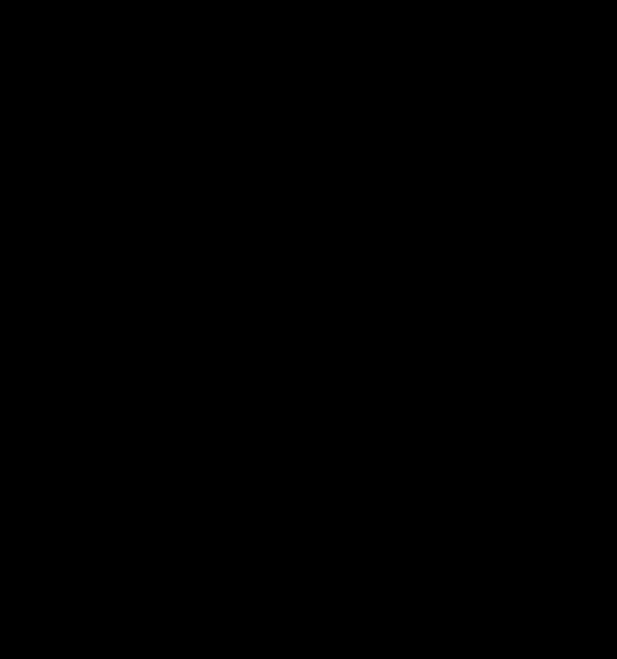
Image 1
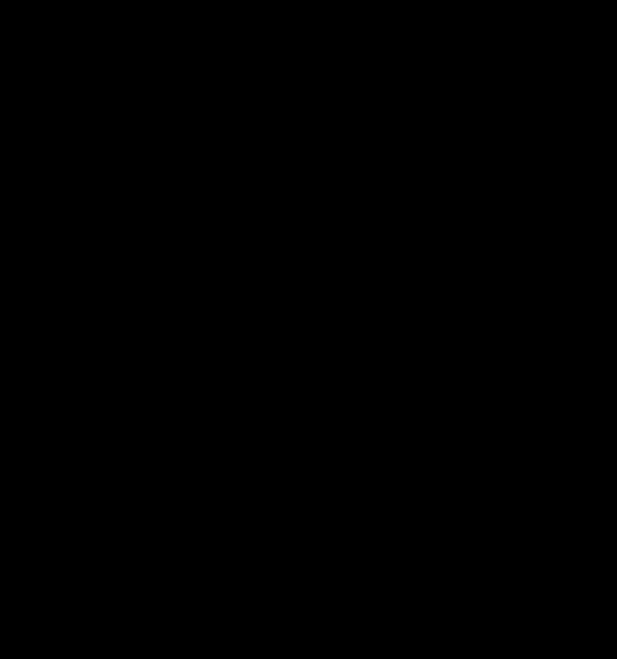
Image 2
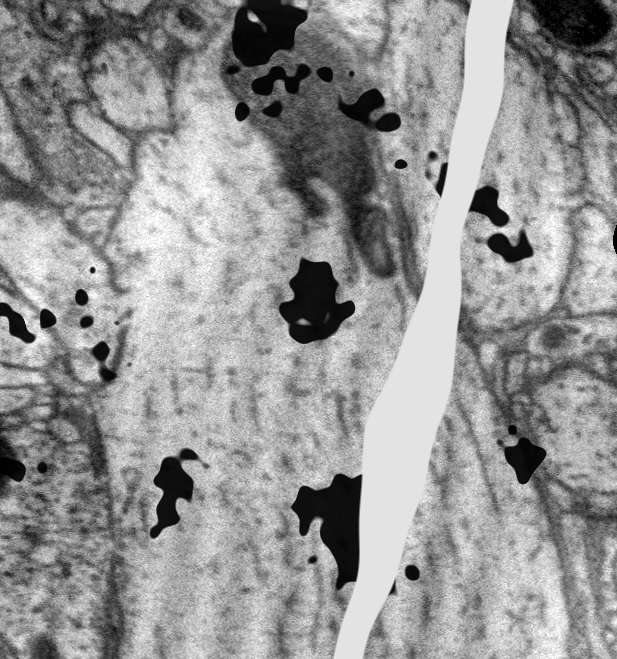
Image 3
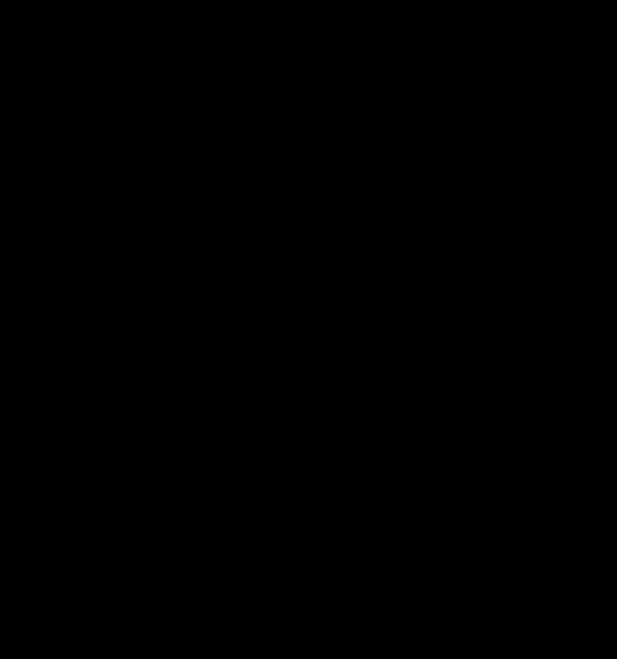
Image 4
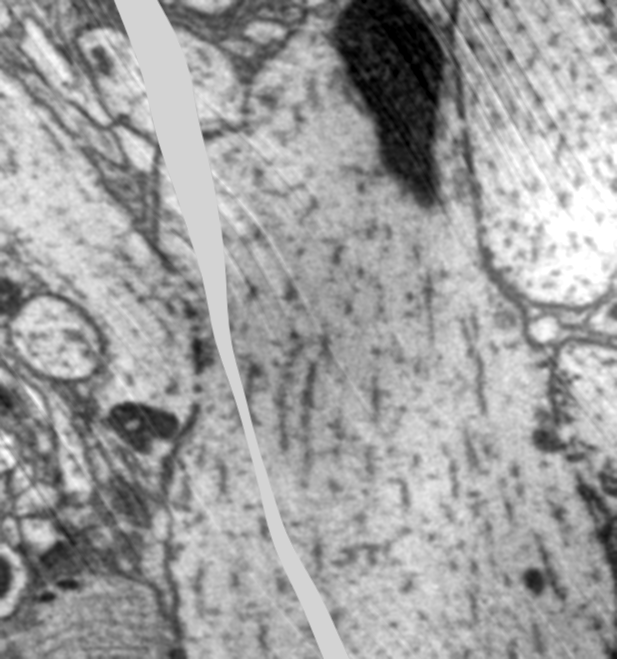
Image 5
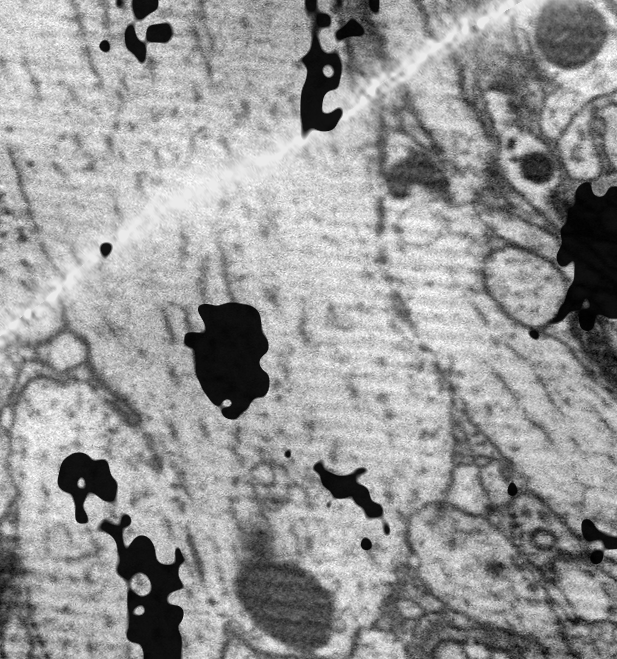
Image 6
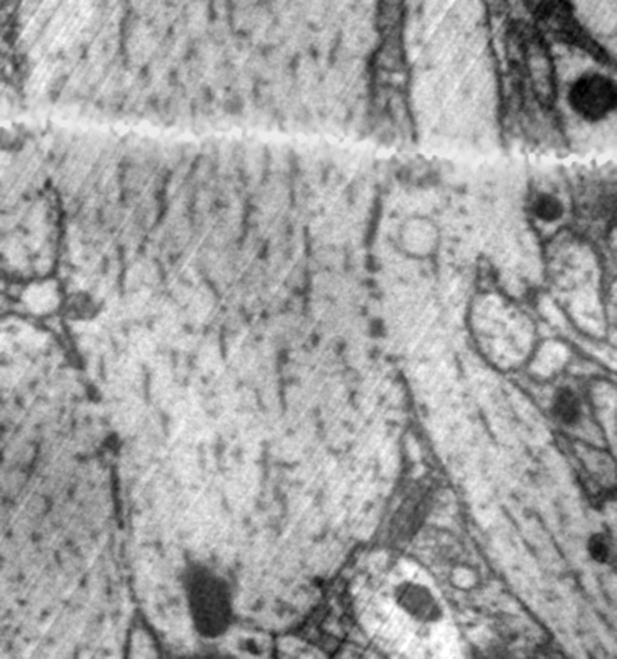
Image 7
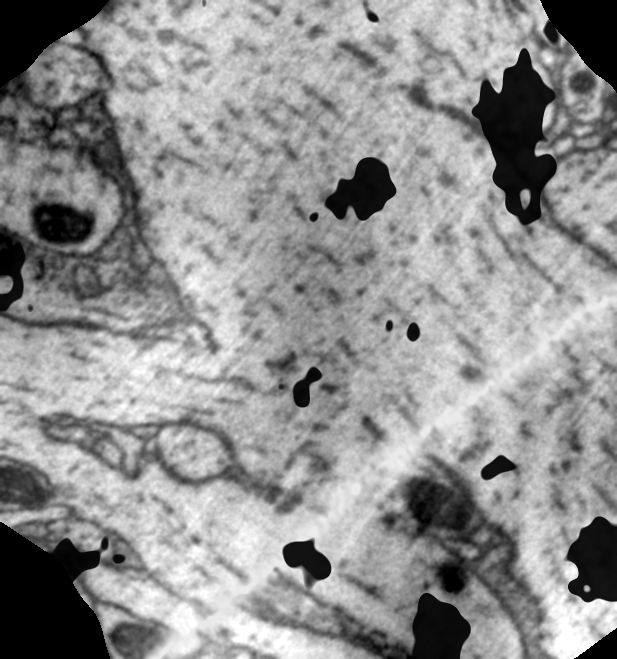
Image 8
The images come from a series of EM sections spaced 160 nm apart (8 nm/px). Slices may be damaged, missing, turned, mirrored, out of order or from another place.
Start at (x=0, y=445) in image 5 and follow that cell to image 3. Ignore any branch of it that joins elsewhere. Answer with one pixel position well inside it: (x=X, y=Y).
(x=6, y=401)

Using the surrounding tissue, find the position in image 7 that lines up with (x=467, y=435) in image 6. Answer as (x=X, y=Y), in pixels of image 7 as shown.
(x=437, y=474)

